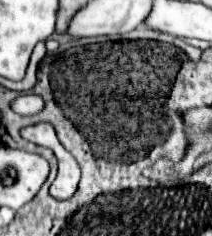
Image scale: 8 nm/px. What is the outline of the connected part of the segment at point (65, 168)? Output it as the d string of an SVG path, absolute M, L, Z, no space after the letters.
M51 140L51 148L53 148L53 152L59 160L59 172L57 172L57 178L51 184L49 192L51 192L51 196L55 196L59 200L65 200L65 198L71 198L77 192L79 166L77 166L75 158L57 140Z

